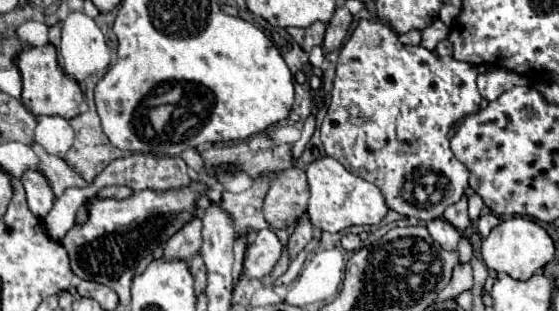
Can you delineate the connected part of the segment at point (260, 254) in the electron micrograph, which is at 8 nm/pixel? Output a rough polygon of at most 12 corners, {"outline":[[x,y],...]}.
{"outline":[[271,229],[253,237],[245,251],[243,273],[261,279],[281,257]]}

